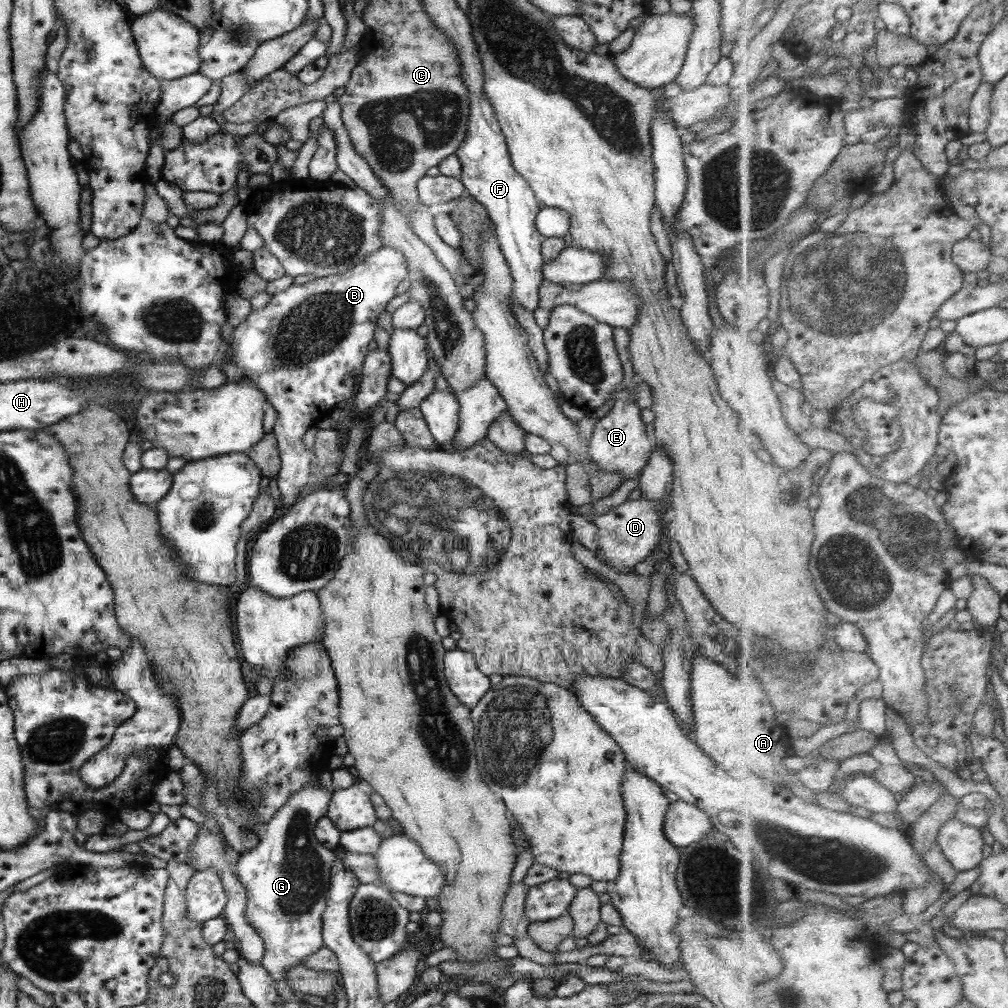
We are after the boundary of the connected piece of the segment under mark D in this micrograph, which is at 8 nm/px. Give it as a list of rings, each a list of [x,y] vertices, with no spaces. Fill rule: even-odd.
[[[642,495],[637,500],[628,499],[608,512],[595,516],[591,521],[599,528],[596,558],[599,558],[602,564],[606,564],[614,572],[635,572],[636,565],[643,562],[661,541],[663,533],[661,520],[663,516],[669,518],[671,515],[670,508],[666,514],[661,508],[667,508],[667,506],[662,506],[658,501]]]

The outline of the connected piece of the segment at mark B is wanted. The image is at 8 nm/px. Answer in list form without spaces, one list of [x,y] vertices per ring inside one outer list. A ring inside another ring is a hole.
[[[382,246],[367,254],[362,262],[343,272],[318,277],[306,283],[292,284],[284,291],[271,296],[270,302],[258,310],[251,310],[240,326],[232,333],[232,358],[235,364],[262,389],[267,402],[274,406],[278,417],[273,427],[277,438],[280,470],[276,486],[280,490],[279,509],[295,503],[308,482],[312,482],[311,467],[315,454],[302,442],[306,430],[326,417],[338,402],[350,402],[359,384],[360,371],[368,355],[370,342],[375,338],[378,317],[386,305],[396,296],[396,288],[408,276],[405,256],[396,247]]]

